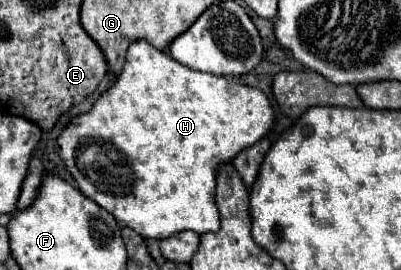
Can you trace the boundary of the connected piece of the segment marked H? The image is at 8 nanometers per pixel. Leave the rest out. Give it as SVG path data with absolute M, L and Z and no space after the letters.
M137 41L137 43L131 45L131 51L127 55L127 61L125 61L125 67L123 67L121 75L111 83L111 87L107 91L101 93L101 97L93 103L91 111L71 117L69 125L57 137L57 153L63 159L67 171L77 181L79 189L89 199L93 199L99 207L109 211L117 221L125 223L127 227L131 227L141 237L165 239L165 237L171 237L173 233L185 231L185 229L191 229L191 231L197 231L197 233L219 231L219 211L215 209L215 173L217 173L217 167L219 167L219 163L231 161L247 145L253 145L259 139L263 139L269 133L271 125L273 125L273 111L271 111L269 99L263 91L241 85L235 77L219 77L219 75L211 75L211 73L203 73L203 71L193 71L193 69L177 63L167 51L155 49L147 41Z

